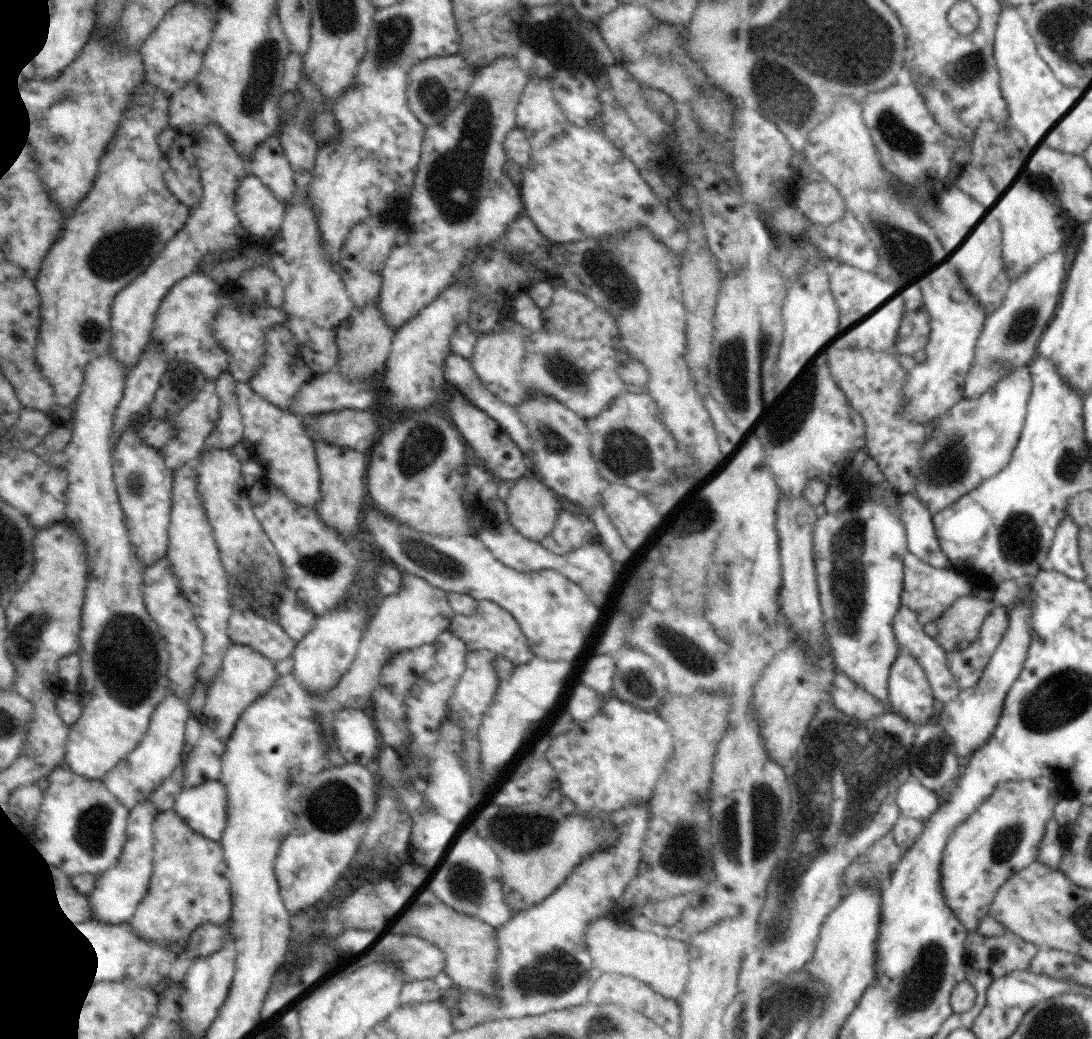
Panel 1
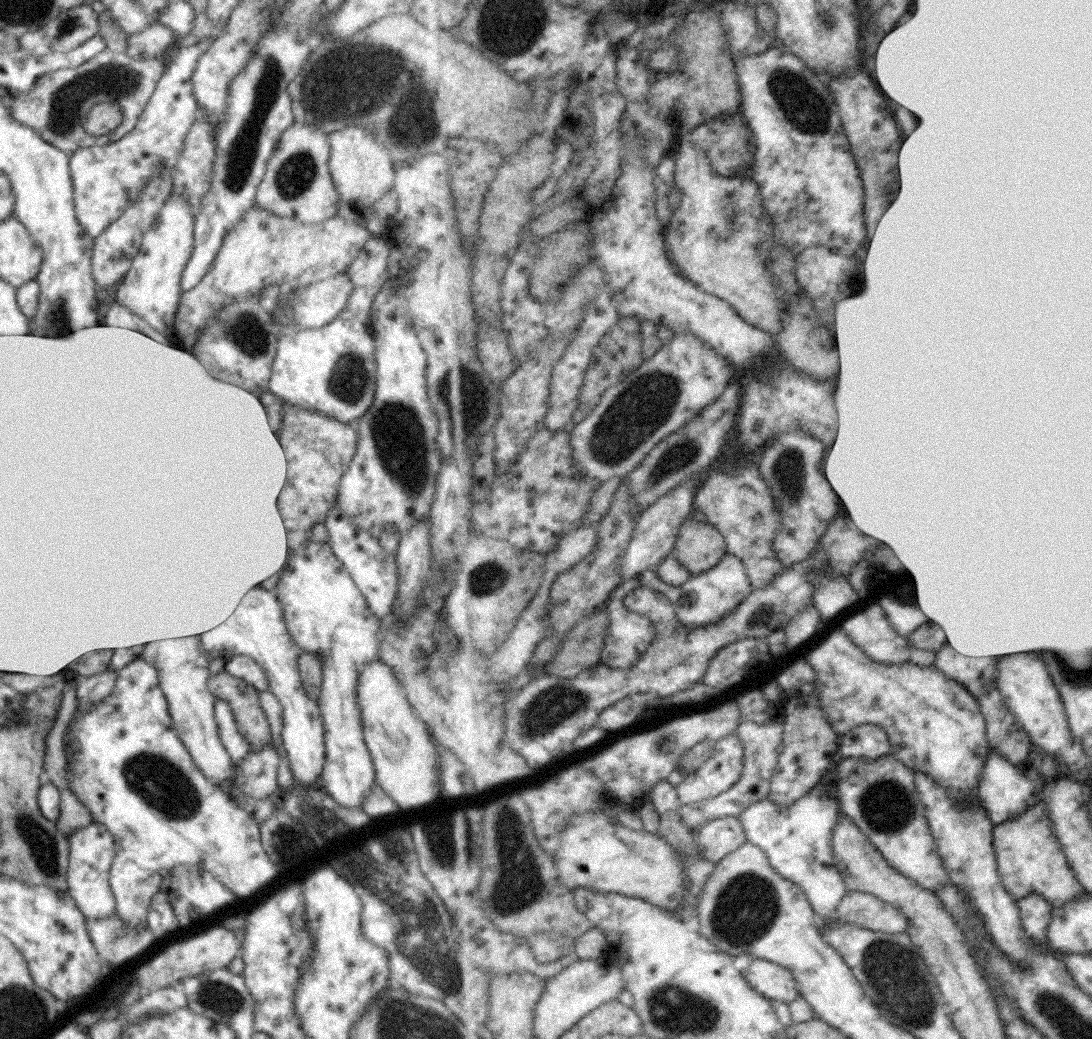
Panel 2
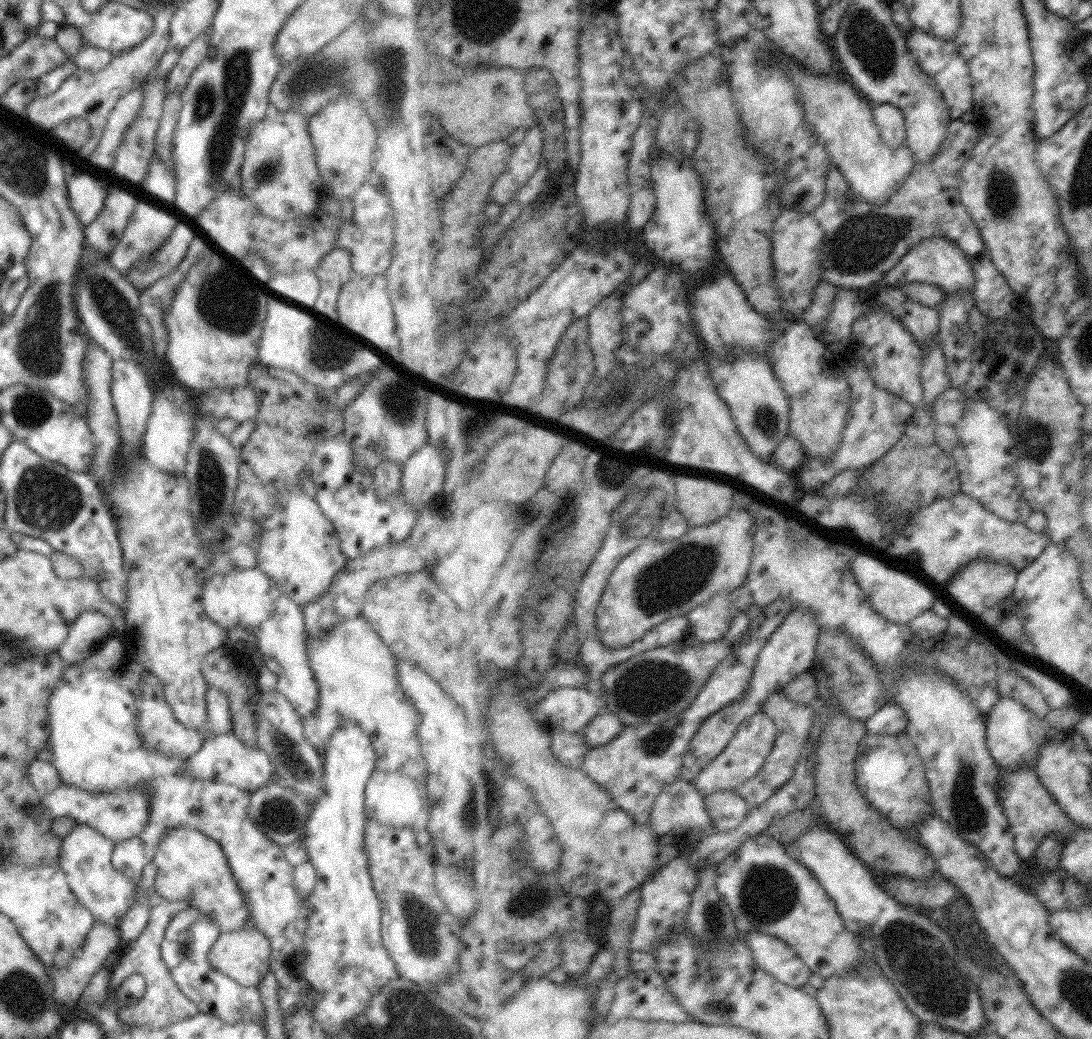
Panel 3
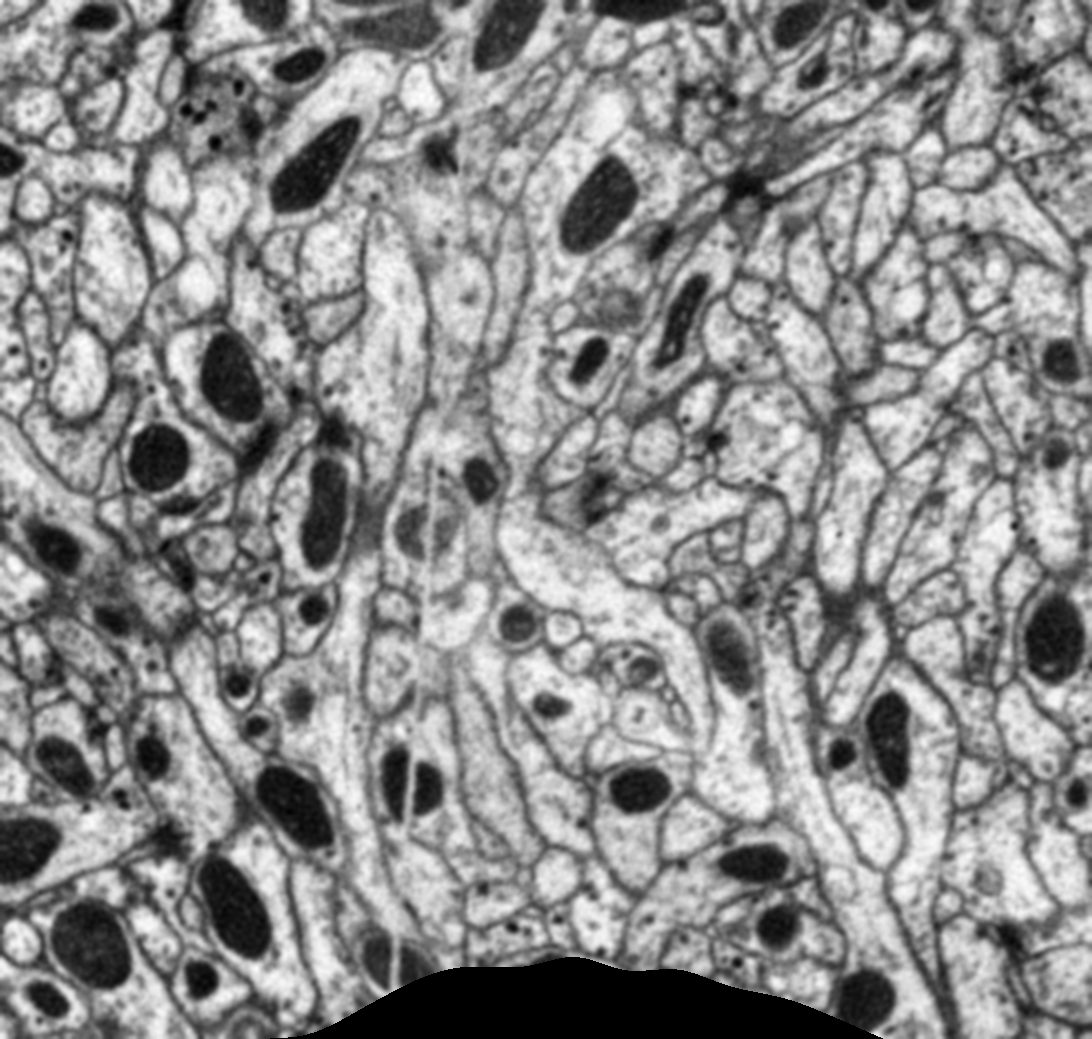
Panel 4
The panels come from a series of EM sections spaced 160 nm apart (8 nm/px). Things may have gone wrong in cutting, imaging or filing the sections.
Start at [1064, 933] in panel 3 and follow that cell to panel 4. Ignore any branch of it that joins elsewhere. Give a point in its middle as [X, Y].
[1069, 984]

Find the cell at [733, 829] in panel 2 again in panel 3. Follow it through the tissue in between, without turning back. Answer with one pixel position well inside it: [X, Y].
[728, 810]

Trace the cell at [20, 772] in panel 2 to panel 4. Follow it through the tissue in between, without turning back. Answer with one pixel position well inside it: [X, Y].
[0, 697]

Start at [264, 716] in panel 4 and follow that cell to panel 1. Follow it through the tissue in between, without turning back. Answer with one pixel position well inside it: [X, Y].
[915, 800]

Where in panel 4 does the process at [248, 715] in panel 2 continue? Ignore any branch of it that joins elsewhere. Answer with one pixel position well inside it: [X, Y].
[211, 549]

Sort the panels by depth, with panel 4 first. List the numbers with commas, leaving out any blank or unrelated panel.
4, 1, 2, 3

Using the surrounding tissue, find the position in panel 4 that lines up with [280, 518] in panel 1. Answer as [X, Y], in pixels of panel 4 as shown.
[909, 471]

